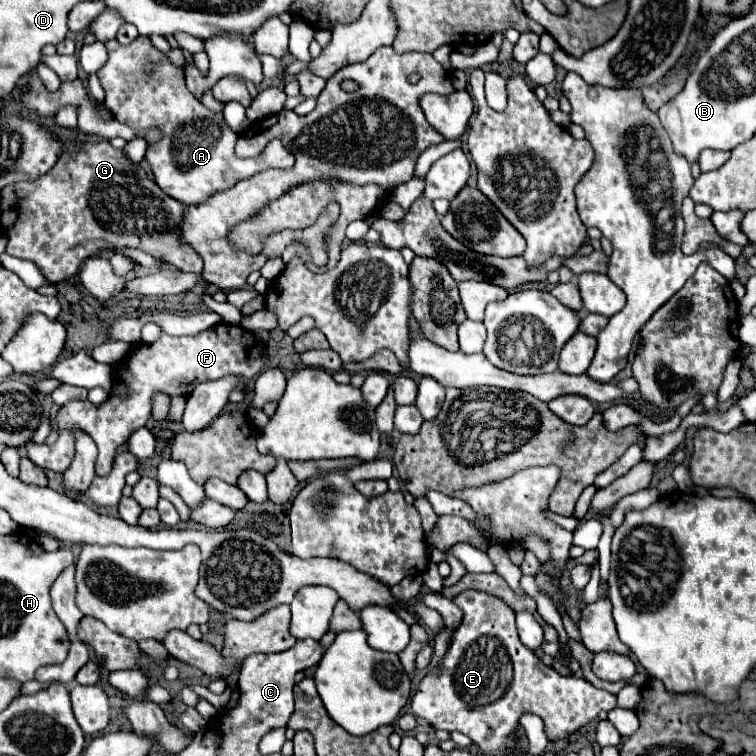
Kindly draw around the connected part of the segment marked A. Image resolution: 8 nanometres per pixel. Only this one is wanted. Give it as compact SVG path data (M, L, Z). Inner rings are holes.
M138 36L130 44L120 44L116 38L106 42L108 50L108 62L96 72L100 78L100 84L105 90L104 104L112 108L112 114L118 122L132 126L134 130L144 130L150 126L158 126L164 132L164 138L156 144L148 144L146 150L146 160L150 162L150 168L154 172L156 184L172 198L180 200L182 204L202 204L208 200L208 196L214 196L216 192L232 188L238 180L248 178L256 166L256 172L260 170L258 160L240 160L234 154L234 144L236 144L236 134L228 128L224 122L222 114L214 114L208 108L204 108L184 84L184 72L180 68L174 68L166 56L162 56L160 50L156 50L146 36ZM206 118L212 118L214 122L208 124Z

